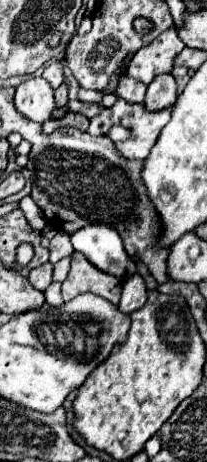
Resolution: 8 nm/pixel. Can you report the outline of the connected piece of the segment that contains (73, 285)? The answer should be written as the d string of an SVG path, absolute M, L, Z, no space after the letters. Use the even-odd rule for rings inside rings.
M74 253L72 267L66 281L62 283L61 292L64 301L71 301L76 295L82 295L82 293L94 293L118 305L120 289L122 289L122 281L118 277L102 273L90 261L86 261L84 255Z

